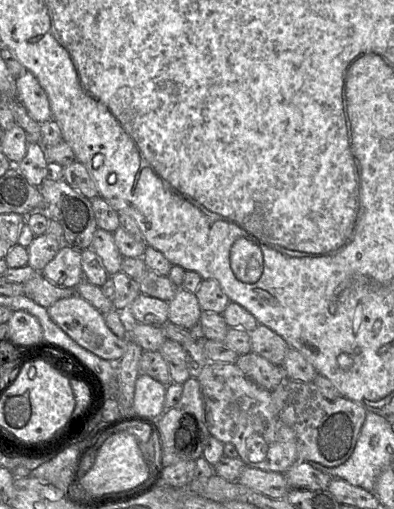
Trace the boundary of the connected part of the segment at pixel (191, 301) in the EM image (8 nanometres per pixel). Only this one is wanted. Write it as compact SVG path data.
M182 287L178 288L168 305L169 322L186 330L198 324L203 312L196 295Z

